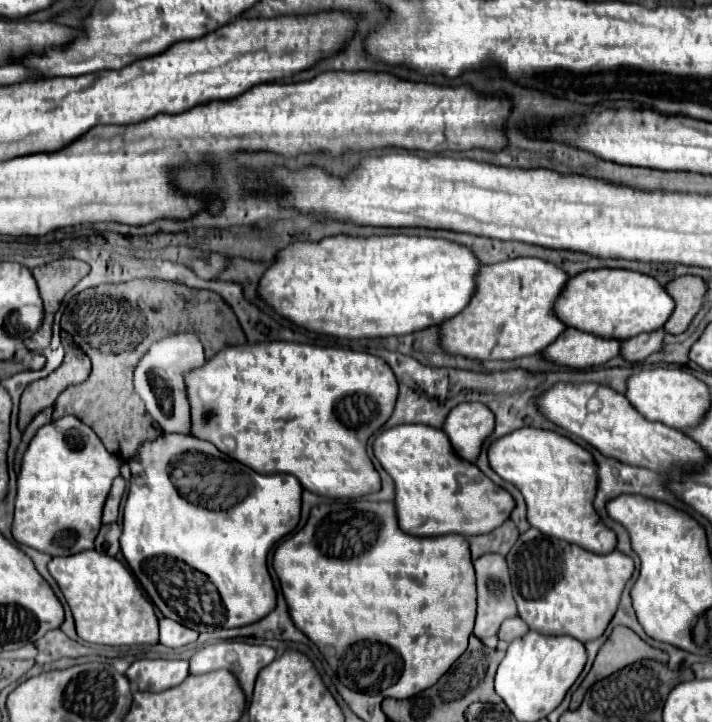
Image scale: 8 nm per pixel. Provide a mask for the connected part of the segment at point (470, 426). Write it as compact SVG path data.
M464 402L452 408L442 430L460 458L476 462L484 438L494 430L494 414L480 402Z

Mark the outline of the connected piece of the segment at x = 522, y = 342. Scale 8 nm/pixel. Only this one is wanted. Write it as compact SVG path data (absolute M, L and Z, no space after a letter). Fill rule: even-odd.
M514 258L484 266L478 276L478 288L472 302L452 320L446 320L442 324L442 346L450 354L462 354L478 360L514 360L520 356L542 352L544 348L548 348L548 344L552 344L552 340L556 340L568 328L556 316L554 308L556 300L566 288L568 278L570 276L560 266L540 258Z

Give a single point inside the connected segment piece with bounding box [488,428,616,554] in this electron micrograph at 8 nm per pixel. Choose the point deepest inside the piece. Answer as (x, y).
(556, 477)

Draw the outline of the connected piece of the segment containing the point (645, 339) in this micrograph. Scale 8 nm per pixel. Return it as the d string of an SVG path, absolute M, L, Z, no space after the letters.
M660 328L660 330L654 330L650 334L640 334L640 336L634 336L630 340L624 340L620 354L628 362L640 362L650 354L660 352L662 346L664 346L664 330Z

